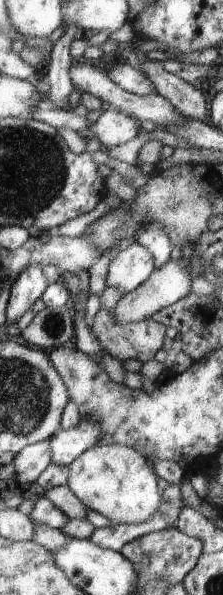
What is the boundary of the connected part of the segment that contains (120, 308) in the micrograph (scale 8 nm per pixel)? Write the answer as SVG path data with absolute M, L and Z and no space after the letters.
M182 254L176 262L169 261L166 265L158 268L146 283L143 283L137 290L124 294L115 303L113 309L114 319L119 324L129 324L144 321L152 318L161 309L184 299L190 293L192 277L190 277L189 254Z

